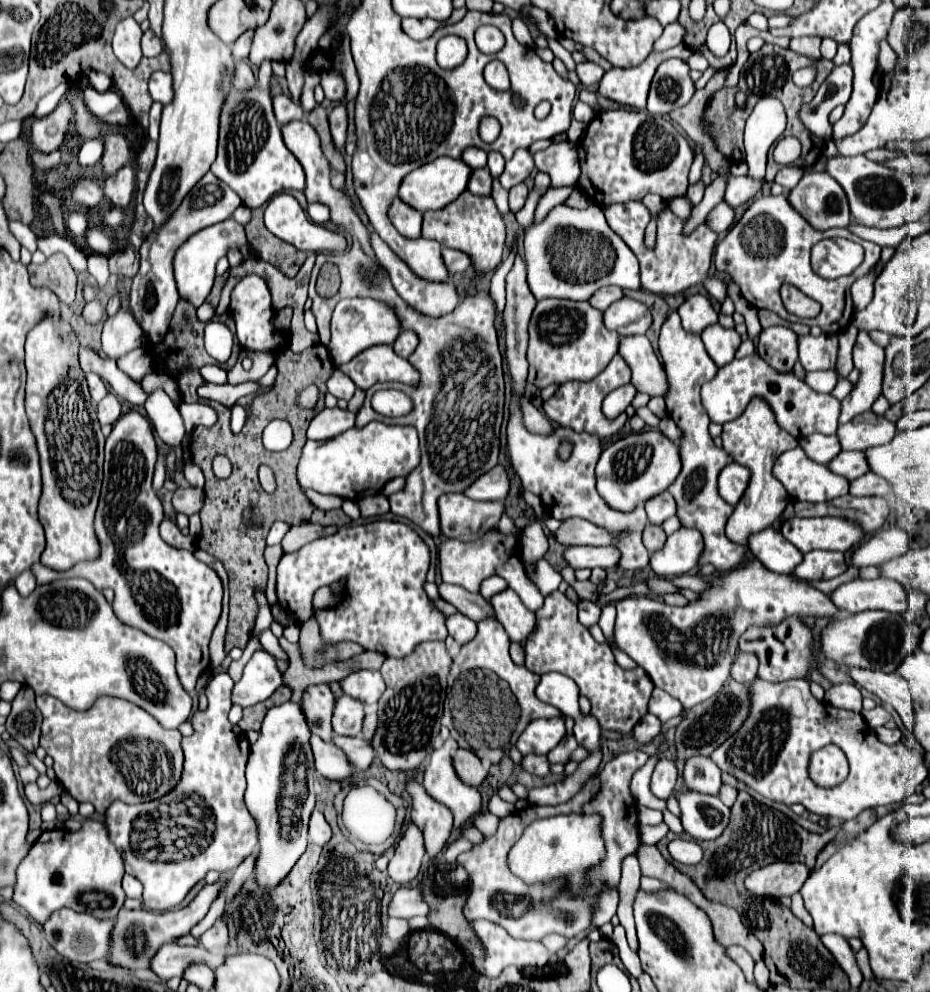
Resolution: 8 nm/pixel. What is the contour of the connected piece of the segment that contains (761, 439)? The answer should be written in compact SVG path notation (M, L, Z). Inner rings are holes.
M759 398L751 400L747 410L737 420L723 424L721 438L723 438L723 450L731 454L733 462L749 468L749 472L751 472L747 490L741 496L739 504L735 506L733 516L727 522L729 540L733 540L737 544L747 544L749 534L761 532L763 528L771 526L787 506L787 492L785 492L783 484L773 478L771 468L773 468L775 460L779 458L779 454L797 446L797 440L789 432L779 428L771 408Z

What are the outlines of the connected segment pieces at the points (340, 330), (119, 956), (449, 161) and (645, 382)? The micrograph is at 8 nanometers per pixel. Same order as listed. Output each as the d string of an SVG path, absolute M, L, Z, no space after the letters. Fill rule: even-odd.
M371 298L339 300L331 316L331 342L327 348L333 362L339 366L353 360L359 352L371 346L393 344L397 336L399 336L399 318L387 304L371 300Z
M221 874L221 878L215 884L205 884L199 894L193 898L191 904L177 908L177 910L169 910L163 914L155 914L155 912L147 912L147 910L127 910L123 908L117 916L117 924L115 924L115 932L113 932L113 946L111 946L111 962L115 964L127 964L129 968L147 968L151 956L159 950L161 944L165 942L173 942L175 938L189 934L189 930L209 912L209 906L213 904L213 900L221 894L221 890L225 888L229 876Z
M439 158L433 160L431 164L423 164L419 166L415 172L409 172L403 178L403 184L399 186L399 198L419 210L419 212L427 212L427 210L441 210L443 206L451 204L465 188L467 188L467 180L471 176L471 168L467 164L463 164L463 160L453 160L453 158Z
M621 336L619 356L631 368L631 384L649 396L665 396L667 376L647 336Z

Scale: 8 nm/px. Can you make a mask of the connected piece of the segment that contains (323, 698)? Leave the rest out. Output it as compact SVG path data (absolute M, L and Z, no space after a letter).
M327 684L309 686L303 692L301 698L303 714L307 716L307 724L311 728L311 734L317 734L321 740L331 742L333 728L331 728L331 712L335 704L335 696L331 694Z

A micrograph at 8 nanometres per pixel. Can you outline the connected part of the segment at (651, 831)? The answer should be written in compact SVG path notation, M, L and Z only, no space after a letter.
M657 824L657 826L639 826L639 838L645 844L657 844L665 834L669 832L669 828L665 824Z

